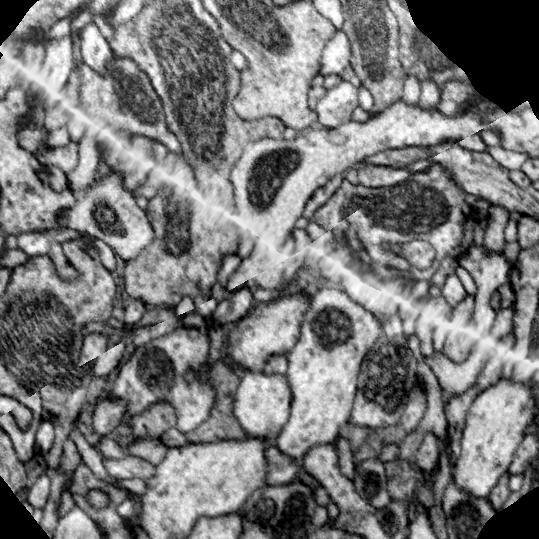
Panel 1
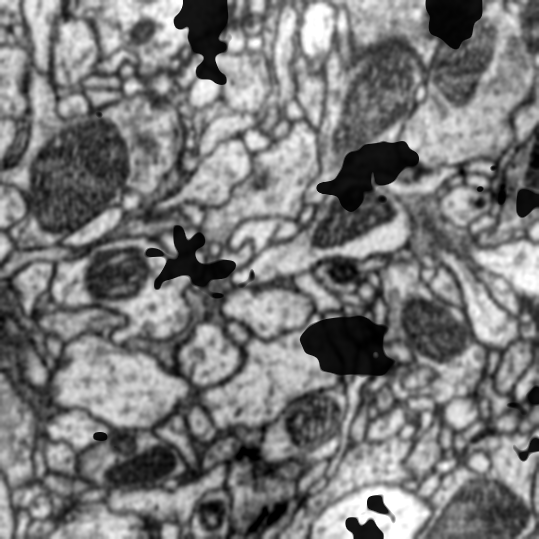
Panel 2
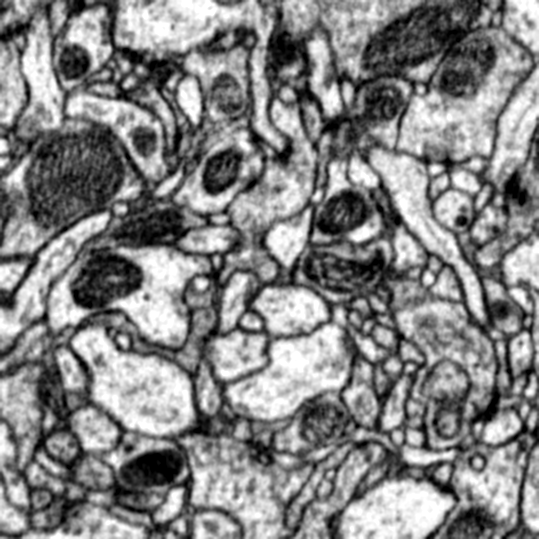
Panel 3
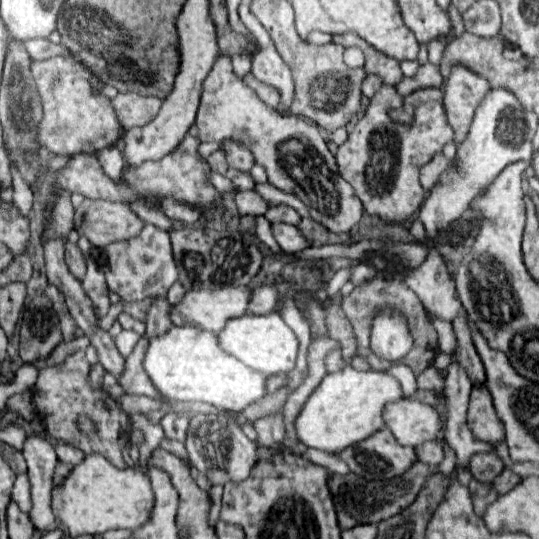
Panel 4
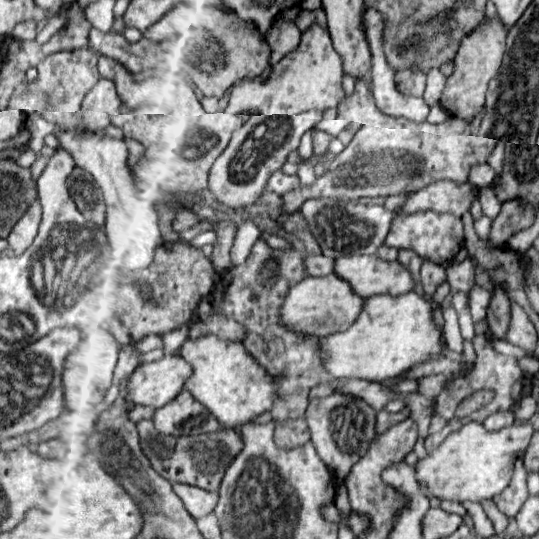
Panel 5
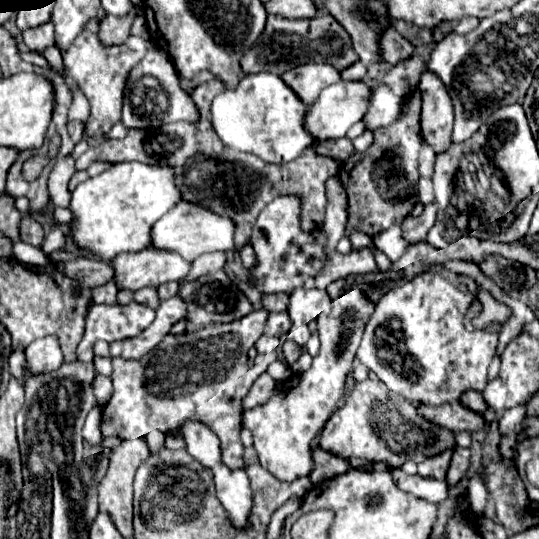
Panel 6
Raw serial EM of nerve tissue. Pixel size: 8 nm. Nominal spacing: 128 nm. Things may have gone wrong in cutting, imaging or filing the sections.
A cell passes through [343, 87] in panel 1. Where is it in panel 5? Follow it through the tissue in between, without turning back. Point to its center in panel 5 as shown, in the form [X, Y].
[455, 198]

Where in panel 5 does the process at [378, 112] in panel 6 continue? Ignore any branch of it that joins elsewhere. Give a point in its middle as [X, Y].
[167, 527]

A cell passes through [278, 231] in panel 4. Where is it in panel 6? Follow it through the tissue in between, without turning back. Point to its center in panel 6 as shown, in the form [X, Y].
[202, 366]

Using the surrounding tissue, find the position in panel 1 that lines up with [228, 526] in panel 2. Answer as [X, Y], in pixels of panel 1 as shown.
[400, 503]

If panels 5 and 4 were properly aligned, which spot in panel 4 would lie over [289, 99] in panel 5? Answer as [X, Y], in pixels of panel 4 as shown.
[252, 133]

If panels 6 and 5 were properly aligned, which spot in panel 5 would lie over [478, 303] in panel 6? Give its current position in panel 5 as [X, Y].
[113, 163]

